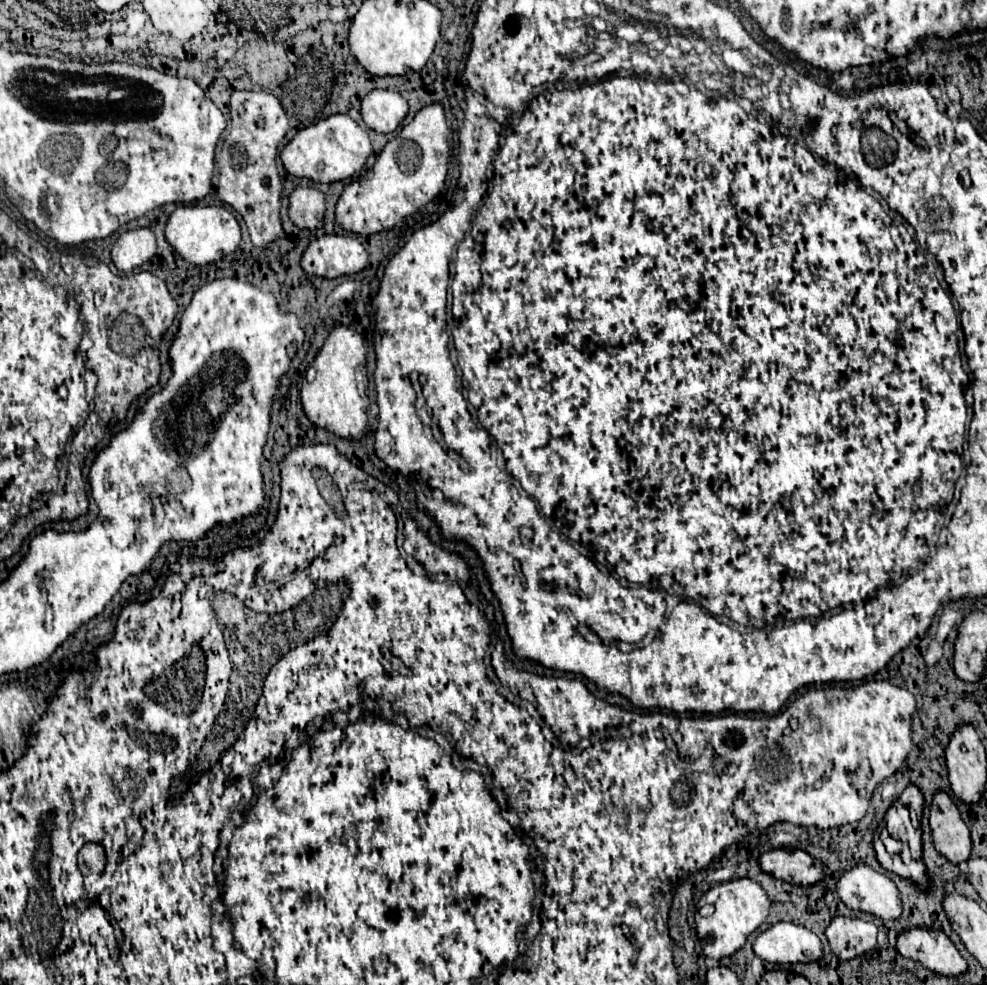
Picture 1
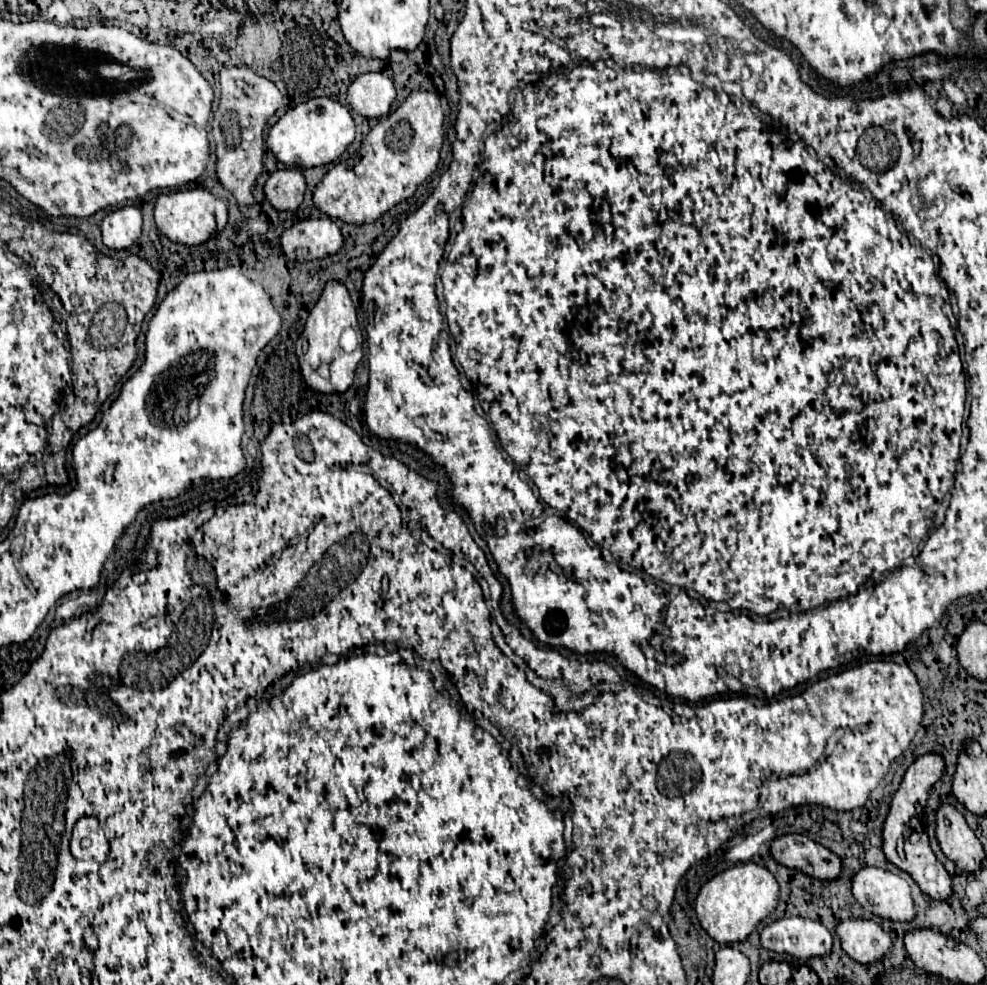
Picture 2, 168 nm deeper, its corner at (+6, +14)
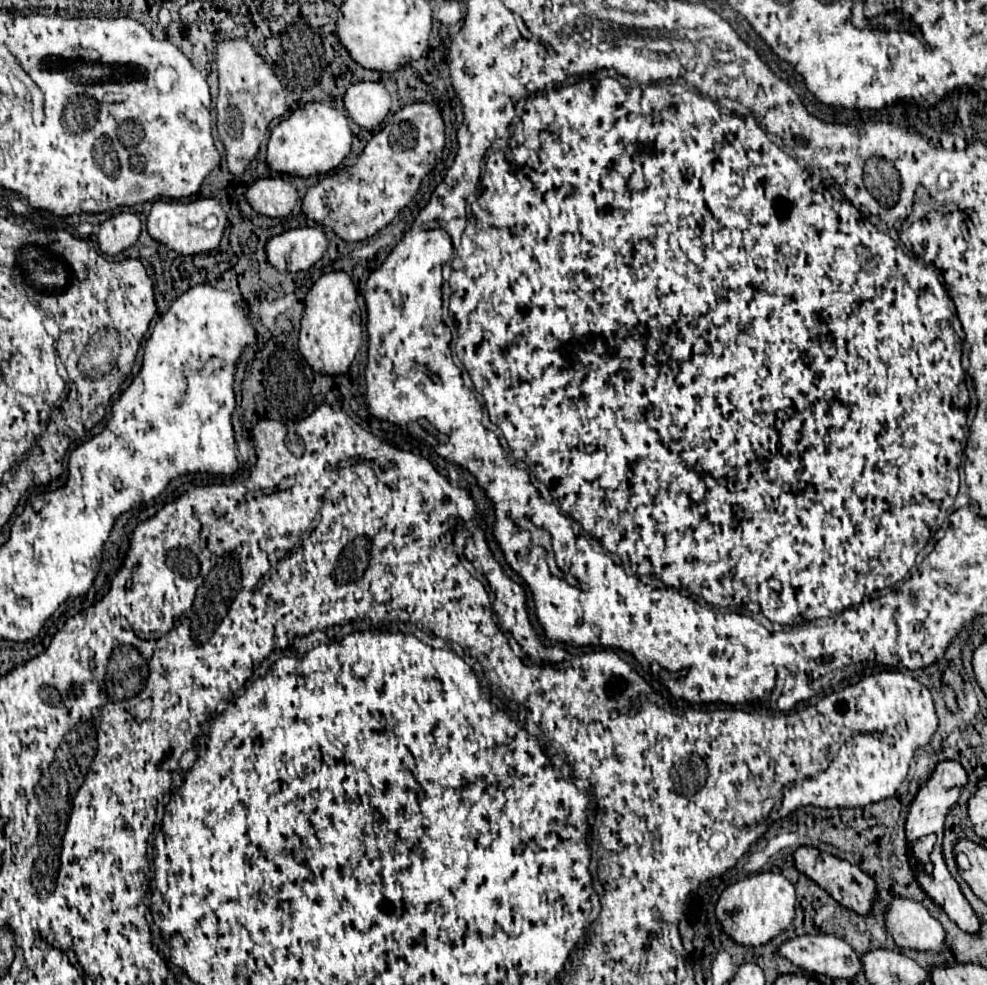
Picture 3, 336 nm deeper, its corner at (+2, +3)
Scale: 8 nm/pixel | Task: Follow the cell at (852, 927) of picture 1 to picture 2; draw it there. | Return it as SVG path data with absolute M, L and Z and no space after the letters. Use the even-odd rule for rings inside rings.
M844 920L836 932L844 952L860 964L878 962L892 950L890 936L872 920Z

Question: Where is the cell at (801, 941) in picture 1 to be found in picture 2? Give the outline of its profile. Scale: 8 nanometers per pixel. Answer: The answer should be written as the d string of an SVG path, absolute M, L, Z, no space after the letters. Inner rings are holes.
M808 918L776 920L760 932L760 942L766 950L802 960L826 956L832 950L832 934L820 922Z

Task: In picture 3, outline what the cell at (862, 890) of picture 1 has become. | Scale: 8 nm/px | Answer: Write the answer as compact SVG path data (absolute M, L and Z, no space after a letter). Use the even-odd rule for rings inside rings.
M894 895L886 907L886 929L898 947L916 951L942 951L944 929L922 903Z

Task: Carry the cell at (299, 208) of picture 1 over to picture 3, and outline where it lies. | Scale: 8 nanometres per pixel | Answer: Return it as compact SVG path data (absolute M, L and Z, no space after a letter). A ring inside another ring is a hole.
M258 179L248 191L246 199L254 211L268 217L288 217L298 203L298 191L292 183L276 179Z

